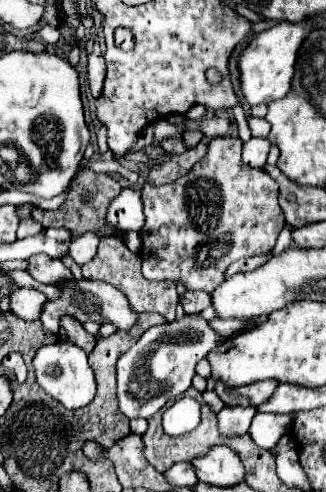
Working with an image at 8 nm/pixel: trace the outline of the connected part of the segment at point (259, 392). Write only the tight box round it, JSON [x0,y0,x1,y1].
[215,381,279,407]

